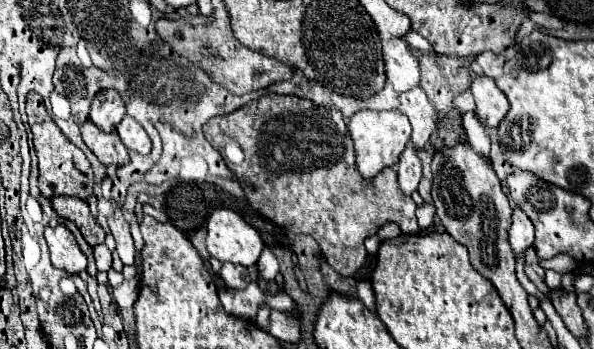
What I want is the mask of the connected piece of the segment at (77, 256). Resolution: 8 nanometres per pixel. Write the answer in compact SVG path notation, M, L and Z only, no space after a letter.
M66 225L46 227L44 237L50 249L50 259L54 267L72 275L86 269L86 255L80 251L72 231Z

